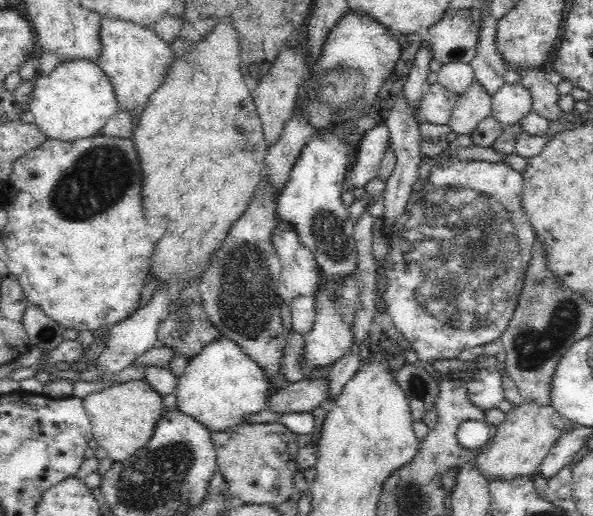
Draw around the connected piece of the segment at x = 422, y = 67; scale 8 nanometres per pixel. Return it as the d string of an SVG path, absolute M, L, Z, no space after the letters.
M421 40L418 50L415 52L413 63L411 64L409 74L403 92L406 99L410 101L410 105L418 107L422 93L427 85L426 78L430 74L430 62L432 62L432 47L430 41Z

